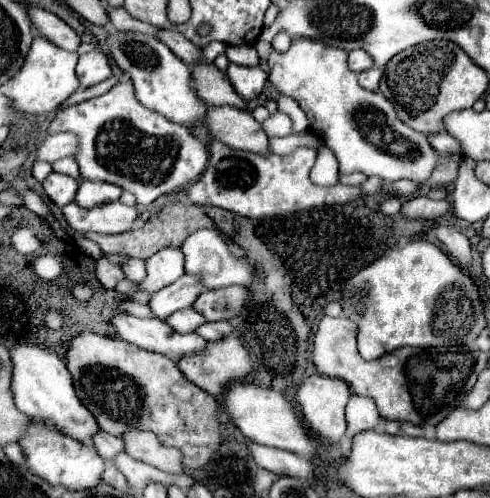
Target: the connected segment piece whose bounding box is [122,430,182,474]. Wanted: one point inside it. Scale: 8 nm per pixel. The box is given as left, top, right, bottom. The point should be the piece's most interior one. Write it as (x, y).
(144, 446)

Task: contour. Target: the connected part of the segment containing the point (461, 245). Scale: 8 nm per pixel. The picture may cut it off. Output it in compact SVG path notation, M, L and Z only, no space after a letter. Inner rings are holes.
M436 226L438 234L442 236L440 242L446 246L446 250L452 254L452 258L462 266L468 268L472 264L472 254L470 254L470 240L458 230L450 226Z

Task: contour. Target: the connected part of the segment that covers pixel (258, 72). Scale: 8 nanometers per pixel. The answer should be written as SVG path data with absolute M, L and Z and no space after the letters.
M230 64L226 76L230 78L230 84L234 86L236 94L246 102L260 96L266 84L266 72L262 68L244 68L244 66Z

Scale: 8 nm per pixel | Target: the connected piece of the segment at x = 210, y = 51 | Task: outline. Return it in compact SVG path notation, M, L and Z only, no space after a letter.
M213 41L210 42L205 48L202 50L202 54L205 60L209 63L213 63L214 60L220 55L225 53L226 51L226 44Z

